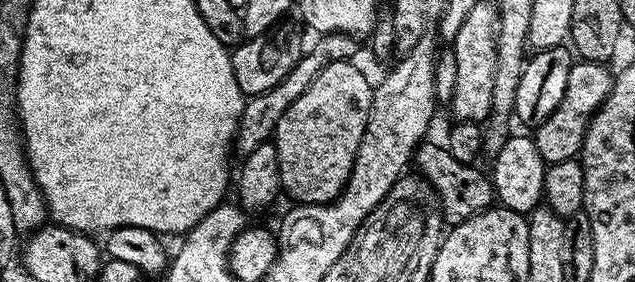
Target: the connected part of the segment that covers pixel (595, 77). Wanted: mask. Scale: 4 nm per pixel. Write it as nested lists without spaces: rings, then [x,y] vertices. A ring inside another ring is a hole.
[[[574,63],[571,74],[567,76],[567,90],[563,94],[563,102],[559,102],[551,118],[547,118],[535,128],[537,149],[545,159],[546,165],[567,162],[580,153],[581,143],[585,140],[585,132],[589,129],[590,120],[613,88],[615,76],[607,69],[605,64]]]

